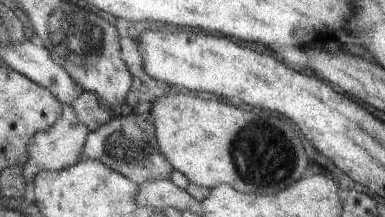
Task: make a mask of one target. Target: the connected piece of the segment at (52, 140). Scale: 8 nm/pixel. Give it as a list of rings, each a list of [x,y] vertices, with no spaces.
[[[61,102],[59,123],[55,123],[55,127],[51,127],[49,131],[39,131],[39,135],[35,135],[35,143],[31,143],[31,163],[21,166],[25,183],[32,181],[37,171],[63,170],[78,163],[89,133],[89,129],[77,119],[71,104]]]

